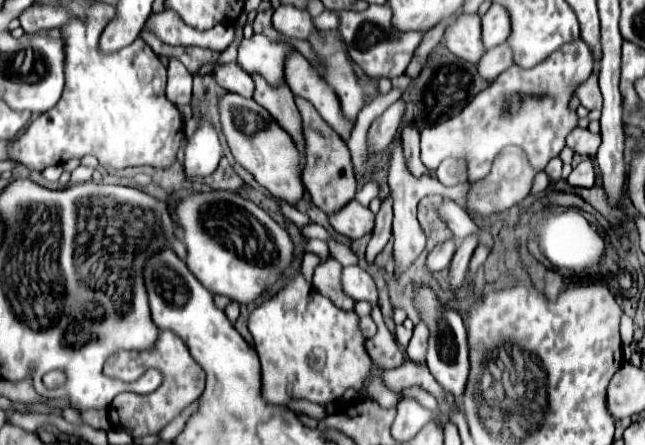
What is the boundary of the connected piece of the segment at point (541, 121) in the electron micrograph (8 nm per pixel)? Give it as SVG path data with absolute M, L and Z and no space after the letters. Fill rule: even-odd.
M582 38L562 44L542 64L524 70L510 66L486 90L482 90L458 116L422 130L420 150L426 168L436 170L444 158L466 158L470 182L490 172L494 156L506 146L520 146L530 156L536 170L544 170L550 158L558 156L566 146L564 138L576 128L578 114L568 110L574 88L594 70L594 52ZM540 98L546 102L540 102Z

